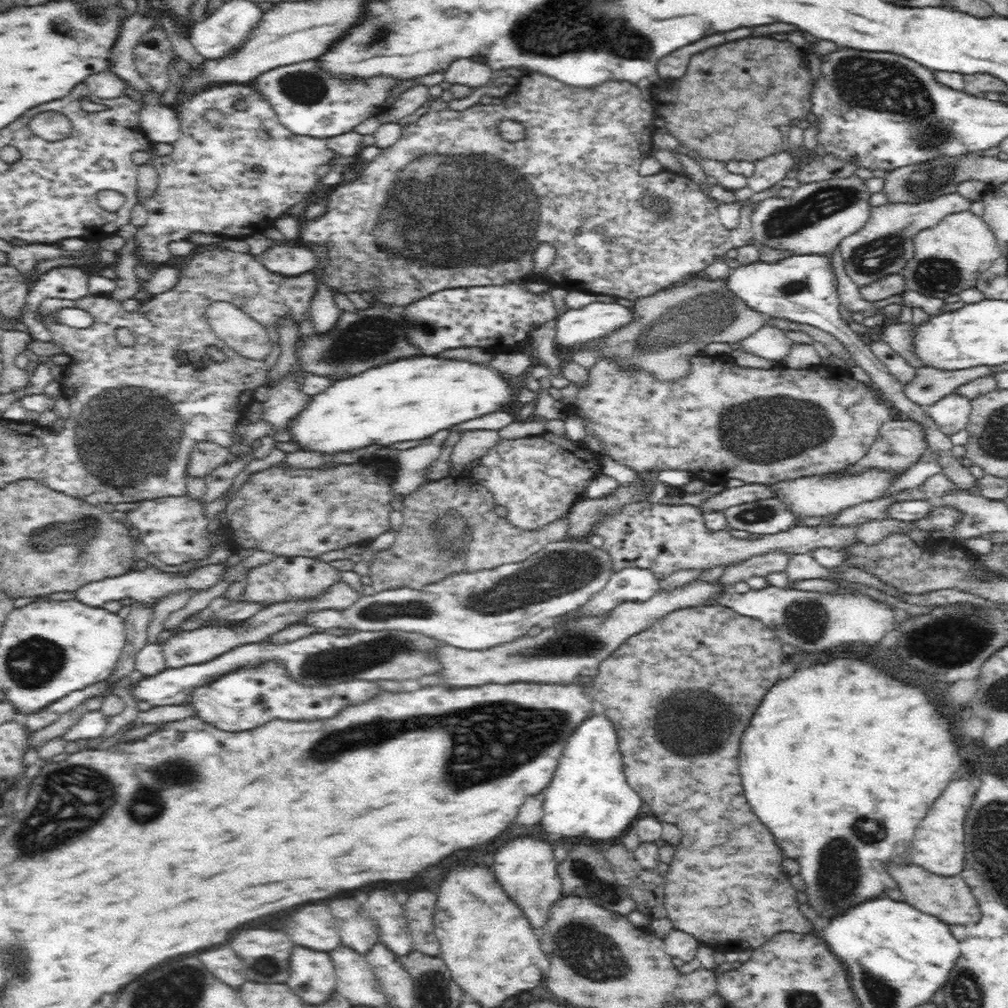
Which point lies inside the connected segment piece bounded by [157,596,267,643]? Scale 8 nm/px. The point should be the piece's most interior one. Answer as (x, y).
(221, 608)

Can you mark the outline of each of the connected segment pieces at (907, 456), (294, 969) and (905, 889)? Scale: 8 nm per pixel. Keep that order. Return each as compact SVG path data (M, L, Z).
M894 419L882 424L878 440L868 454L850 468L861 471L868 467L882 467L905 472L926 452L927 442L921 426L911 420Z
M296 948L289 958L287 985L304 1005L321 1007L330 1001L336 988L334 965L329 953Z
M907 863L912 864L912 866L892 866L889 867L890 874L893 876L894 879L898 881L898 889L901 890L903 896L906 896L904 898L904 901L908 903L910 906L913 906L914 908L917 908L920 910L920 912L924 912L930 916L935 916L936 918L940 919L942 922L945 922L946 924L949 924L952 926L952 924L978 924L980 922L980 918L982 918L982 913L980 912L980 907L978 906L978 901L976 900L976 897L973 895L973 892L970 890L969 884L966 883L966 881L959 875L959 876L950 876L950 877L944 877L944 876L938 876L935 874L932 874L931 872L928 872L925 868L914 866L913 863Z

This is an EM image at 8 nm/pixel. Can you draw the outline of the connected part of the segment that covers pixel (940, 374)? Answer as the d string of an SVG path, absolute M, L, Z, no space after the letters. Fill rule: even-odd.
M922 365L918 368L918 376L910 384L904 385L904 393L918 405L927 406L938 402L951 394L955 388L964 386L972 380L993 375L992 366L976 366L964 370L936 370Z

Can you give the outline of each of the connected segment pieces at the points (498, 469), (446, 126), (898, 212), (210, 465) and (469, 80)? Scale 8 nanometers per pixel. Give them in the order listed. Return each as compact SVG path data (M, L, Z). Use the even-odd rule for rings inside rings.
M546 431L540 435L520 437L512 440L500 439L498 444L496 444L496 446L486 454L486 456L482 456L482 458L478 460L478 466L473 467L468 471L471 478L474 478L476 482L480 483L483 487L486 487L493 494L496 506L500 505L506 508L507 518L512 522L512 524L522 528L523 530L538 530L540 527L546 526L546 524L550 524L550 522L554 520L560 520L560 518L564 518L569 515L569 510L578 500L580 500L580 498L583 497L590 481L598 475L599 460L600 454L594 453L581 443L570 440L567 435L562 434L560 436Z
M530 72L518 80L502 105L478 103L456 112L448 108L446 96L438 101L431 100L426 109L407 121L396 144L382 148L364 170L354 172L345 185L337 185L324 195L326 212L302 224L296 240L309 249L326 248L323 270L332 268L332 280L324 282L333 294L362 292L362 296L370 301L383 302L394 308L401 309L428 294L448 288L530 284L532 280L567 291L607 294L631 301L648 299L674 282L684 281L688 274L703 272L714 260L722 260L732 248L756 245L752 214L760 206L758 202L740 206L740 226L726 231L717 212L724 202L713 199L684 174L663 170L642 176L639 167L642 160L651 156L655 115L653 105L636 84L608 80L592 88L574 88L542 72ZM502 117L524 123L528 133L526 140L516 144L502 140L495 127ZM646 193L668 199L676 212L672 212L668 220L658 218L639 202ZM632 216L640 216L640 244L628 244L634 252L600 250L596 254L610 254L610 258L588 258L586 234L596 234L598 226L614 226L614 218L620 218L616 220L616 226L628 226ZM540 244L549 244L556 254L545 269L538 271L538 267L534 267L534 252ZM620 254L634 256L638 264L642 264L640 284L638 280L634 286L618 282Z
M956 191L920 204L884 204L869 210L866 224L856 232L844 237L839 244L839 255L843 259L846 274L858 288L866 288L873 282L892 273L900 273L914 258L914 240L920 231L934 228L940 221L955 212L968 211L972 201Z
M213 442L195 443L194 452L190 454L190 476L204 478L228 458L228 448L222 448Z
M458 58L452 62L452 68L443 72L444 80L453 85L465 85L470 88L478 88L493 78L493 70L484 64L476 64L470 58Z

